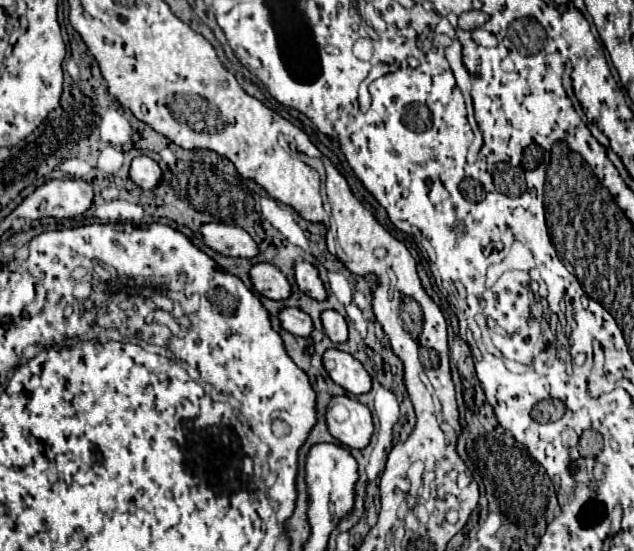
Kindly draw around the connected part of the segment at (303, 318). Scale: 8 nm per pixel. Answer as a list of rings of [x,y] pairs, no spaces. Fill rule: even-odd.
[[[283,308],[281,314],[281,326],[295,334],[295,336],[303,336],[303,338],[309,338],[313,334],[313,320],[309,314],[301,312],[299,308]]]

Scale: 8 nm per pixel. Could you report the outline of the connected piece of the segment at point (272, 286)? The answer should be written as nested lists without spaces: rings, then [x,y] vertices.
[[[263,262],[255,264],[249,274],[251,274],[253,288],[257,288],[257,292],[265,298],[287,300],[293,294],[293,288],[291,288],[289,280],[273,264],[263,264]]]

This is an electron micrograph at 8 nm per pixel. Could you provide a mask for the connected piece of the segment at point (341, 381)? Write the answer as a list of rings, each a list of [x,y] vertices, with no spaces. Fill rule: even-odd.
[[[331,348],[323,354],[323,366],[327,368],[327,374],[347,392],[347,394],[367,394],[371,390],[371,374],[365,370],[365,366],[355,360],[351,354]]]

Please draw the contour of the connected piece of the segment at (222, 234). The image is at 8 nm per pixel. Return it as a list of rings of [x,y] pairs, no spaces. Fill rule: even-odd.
[[[203,224],[201,226],[205,244],[223,256],[255,258],[259,254],[257,242],[239,226],[229,224]]]

